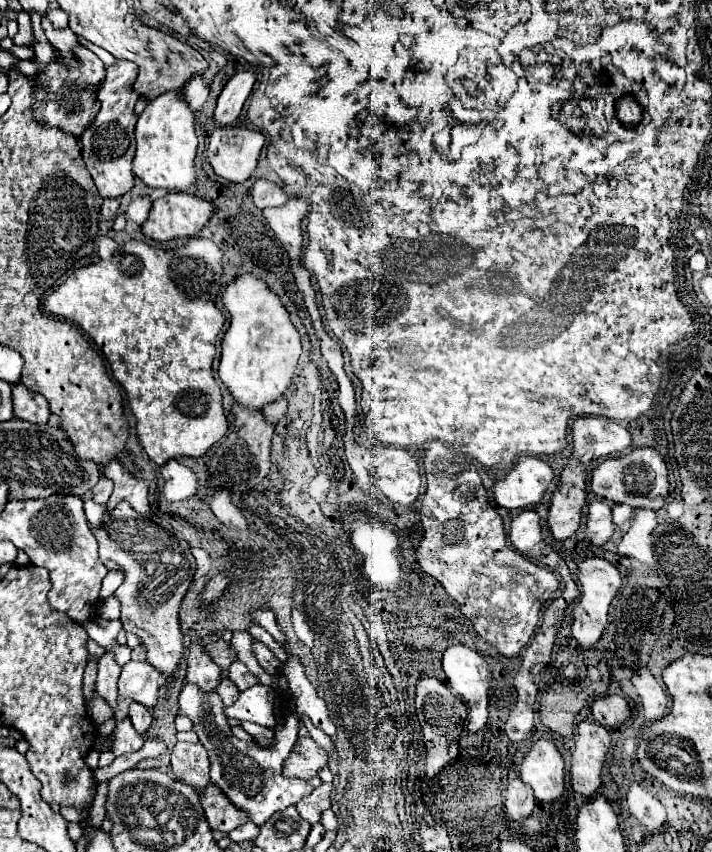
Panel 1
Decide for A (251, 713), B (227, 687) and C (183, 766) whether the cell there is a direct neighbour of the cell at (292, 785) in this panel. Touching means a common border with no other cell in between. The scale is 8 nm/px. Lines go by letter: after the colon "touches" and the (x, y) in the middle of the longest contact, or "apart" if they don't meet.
A: touches (225, 713)
B: touches (220, 697)
C: touches (208, 758)

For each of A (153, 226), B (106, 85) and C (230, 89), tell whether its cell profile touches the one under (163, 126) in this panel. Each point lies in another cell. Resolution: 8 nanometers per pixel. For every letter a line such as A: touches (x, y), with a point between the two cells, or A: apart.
A: touches (181, 191)
B: touches (134, 147)
C: apart

